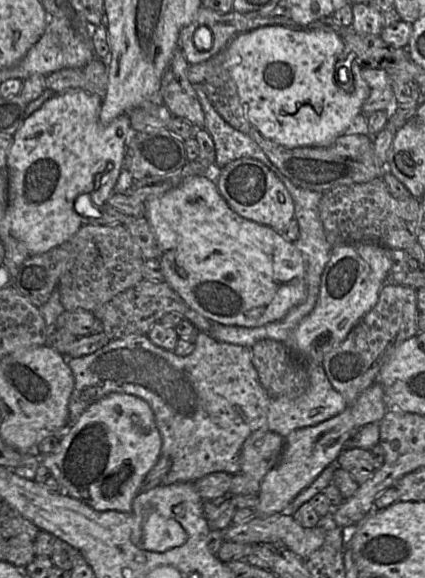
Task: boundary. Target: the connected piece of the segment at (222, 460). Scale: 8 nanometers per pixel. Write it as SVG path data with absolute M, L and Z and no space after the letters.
M198 331L196 339L197 341L195 349L191 354L187 356L179 356L172 350L166 350L164 348L161 348L155 345L147 335L140 335L140 336L126 336L124 338L110 340L107 345L105 345L104 347L95 351L92 354L77 358L69 358L68 365L71 368L74 376L74 390L69 400L69 426L71 424L76 423L81 414L90 405L92 405L93 403L97 402L98 400L102 399L103 397L112 392L132 394L144 399L150 405L154 413L156 425L161 434L162 438L161 455L169 457L172 461L171 469L162 479L161 484L171 485L178 482L194 482L213 472L225 472L231 475L236 474L240 472L239 459L242 445L244 441L247 439L247 437L254 431L258 429L266 429L269 431L276 432L285 438L292 431L303 427L317 425L323 421L326 421L338 415L339 413L343 412L347 407L345 399L332 386L321 364L308 363L309 383L305 392L301 394L299 397L294 399L288 398L286 396L271 397L269 396L269 394L259 381L258 372L252 363L252 354L250 348L241 345L220 342L211 337L206 332Z

